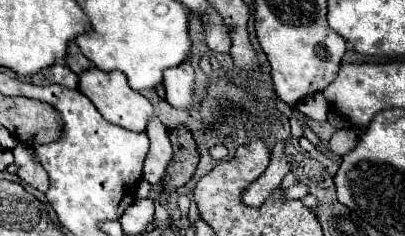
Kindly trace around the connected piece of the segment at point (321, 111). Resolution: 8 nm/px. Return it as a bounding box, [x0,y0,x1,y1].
[295,91,331,121]

